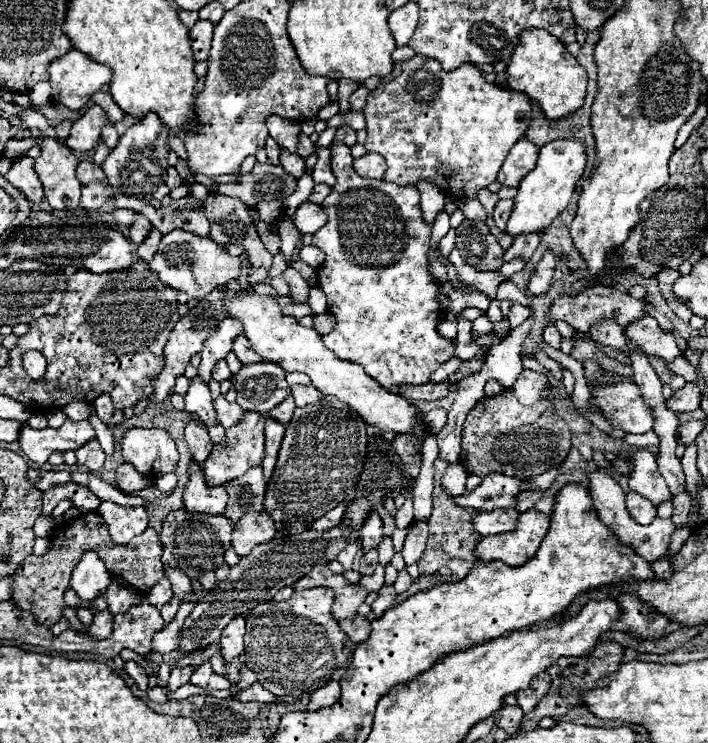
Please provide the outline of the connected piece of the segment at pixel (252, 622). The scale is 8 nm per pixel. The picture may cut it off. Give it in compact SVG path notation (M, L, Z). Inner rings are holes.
M314 587L304 591L294 591L292 597L288 597L282 603L266 601L262 605L256 605L248 611L246 617L246 635L244 635L244 655L246 665L256 673L262 687L274 695L294 695L300 697L302 693L312 693L320 687L324 687L328 681L334 679L338 669L346 669L352 657L350 639L344 635L344 631L338 627L338 621L330 615L330 607L334 601L334 593L328 587ZM310 639L318 639L314 645L314 657L310 657Z

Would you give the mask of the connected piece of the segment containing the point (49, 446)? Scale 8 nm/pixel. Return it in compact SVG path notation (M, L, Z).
M66 419L66 423L60 429L32 429L24 425L20 431L20 447L26 453L28 459L42 465L48 461L48 457L54 451L68 451L68 449L80 449L84 443L96 439L96 431L88 421L72 421Z

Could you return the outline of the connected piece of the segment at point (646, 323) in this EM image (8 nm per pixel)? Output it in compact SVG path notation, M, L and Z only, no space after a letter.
M644 315L636 323L632 323L632 327L626 327L624 337L628 343L636 343L644 353L656 355L664 361L672 361L682 355L674 341L674 335L664 333L658 327L656 319L650 315Z

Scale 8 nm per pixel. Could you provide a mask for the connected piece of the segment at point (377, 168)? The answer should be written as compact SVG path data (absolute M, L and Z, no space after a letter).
M366 153L364 157L354 159L354 169L362 177L382 179L386 171L386 163L384 163L384 157L380 157L378 153Z

